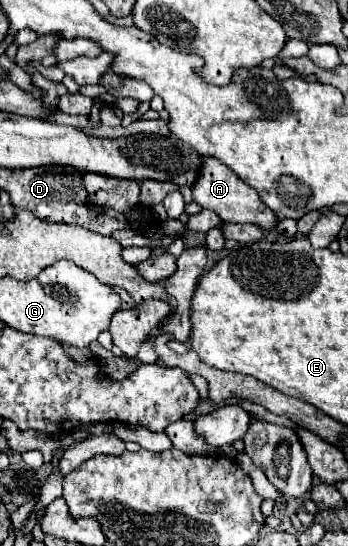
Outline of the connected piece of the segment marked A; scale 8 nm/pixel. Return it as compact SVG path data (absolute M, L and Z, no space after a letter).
M202 156L202 166L200 174L192 186L194 202L198 202L202 208L208 208L216 212L224 222L234 222L234 224L256 224L260 228L272 228L276 226L276 214L258 198L256 190L246 186L226 164L222 164L216 158Z

